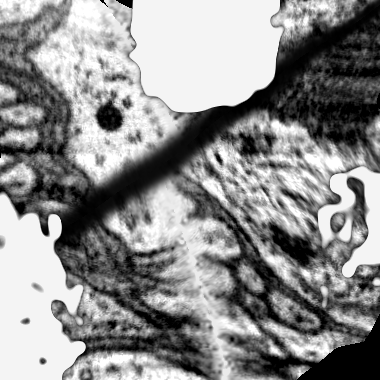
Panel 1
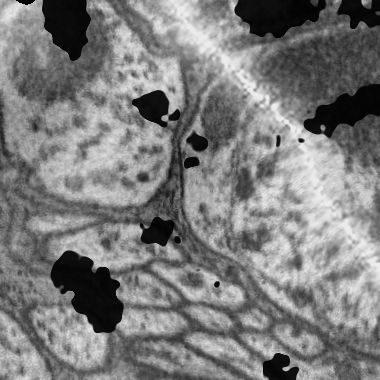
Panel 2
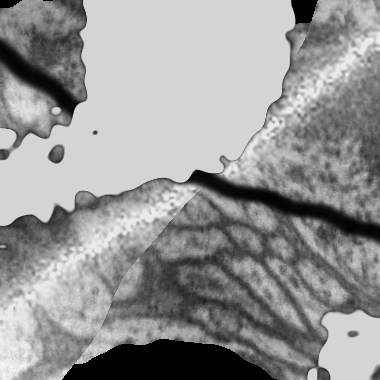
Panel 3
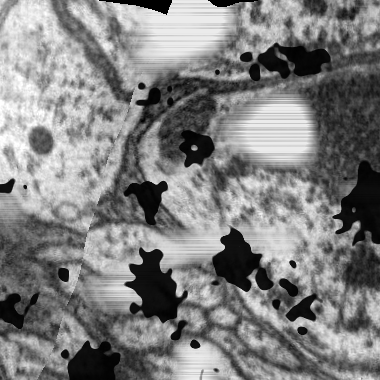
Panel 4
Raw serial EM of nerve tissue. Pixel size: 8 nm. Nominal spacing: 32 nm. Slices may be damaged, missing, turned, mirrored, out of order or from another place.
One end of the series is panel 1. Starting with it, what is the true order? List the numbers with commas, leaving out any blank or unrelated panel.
1, 4, 3, 2

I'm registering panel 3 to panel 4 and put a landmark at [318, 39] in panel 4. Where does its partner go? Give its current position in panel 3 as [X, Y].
[344, 24]

